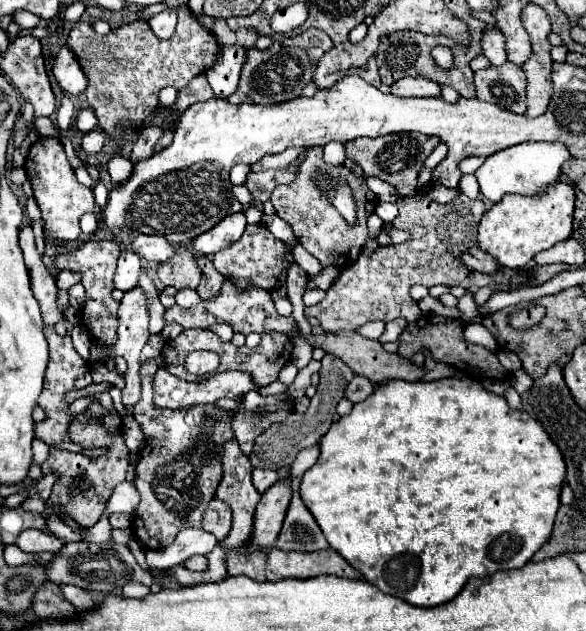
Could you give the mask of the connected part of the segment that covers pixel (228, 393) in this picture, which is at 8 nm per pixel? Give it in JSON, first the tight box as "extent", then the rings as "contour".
{"extent":[153,368,257,410],"contour":[[[159,368],[155,378],[153,378],[154,404],[159,408],[171,408],[171,410],[181,410],[181,408],[191,408],[197,404],[211,404],[219,398],[237,398],[241,394],[247,394],[249,390],[255,390],[257,386],[253,384],[251,376],[245,372],[217,372],[211,378],[203,382],[185,382],[173,374],[169,374],[165,368]]]}

